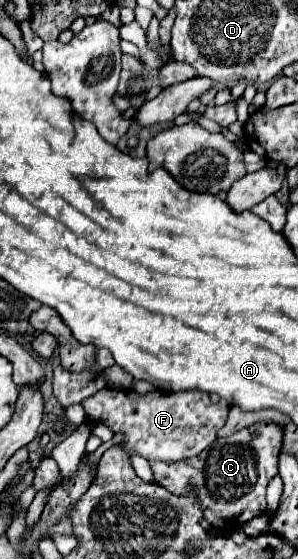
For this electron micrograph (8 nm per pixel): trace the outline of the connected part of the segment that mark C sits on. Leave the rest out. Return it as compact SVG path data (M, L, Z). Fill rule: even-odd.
M260 421L252 427L240 429L230 437L218 437L198 457L176 463L150 461L150 467L154 473L154 483L176 495L184 495L184 471L188 471L192 475L192 483L198 485L206 521L218 529L234 529L238 525L244 525L252 517L266 513L266 485L278 473L278 453L282 449L280 445L280 425L272 421Z

